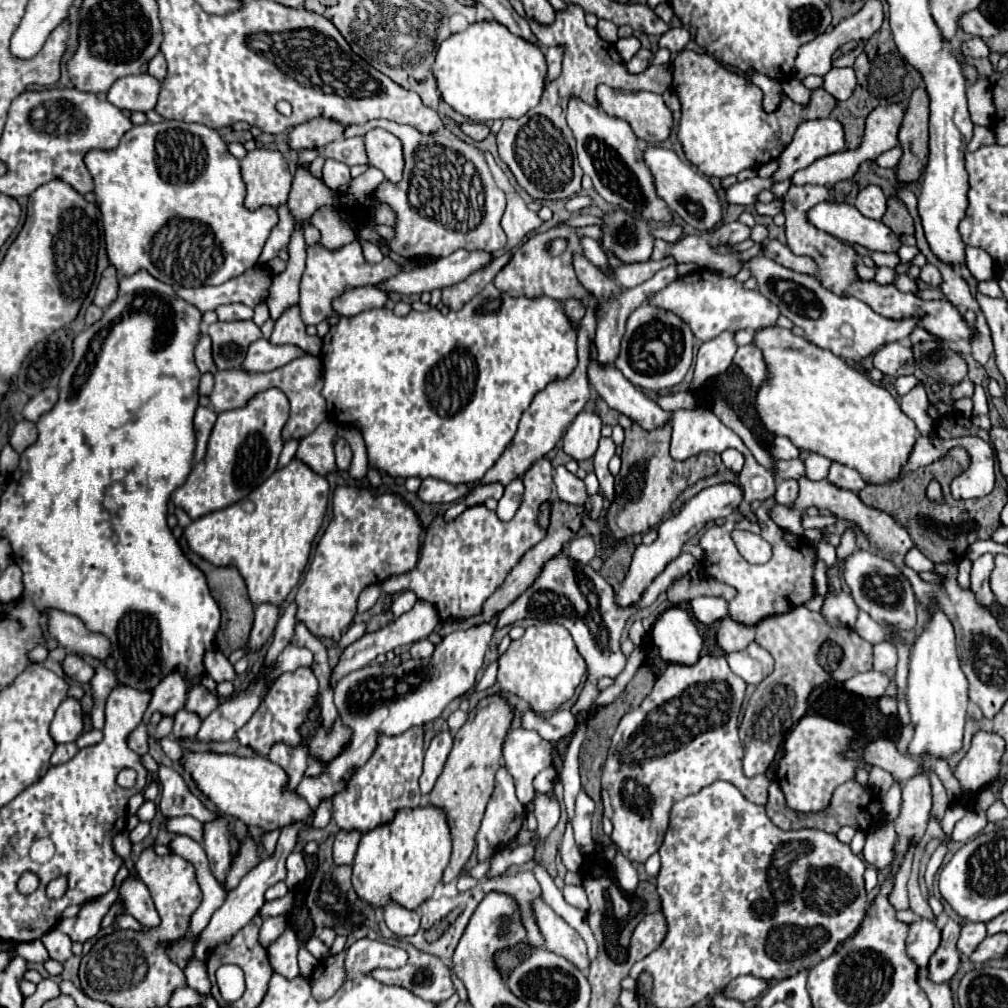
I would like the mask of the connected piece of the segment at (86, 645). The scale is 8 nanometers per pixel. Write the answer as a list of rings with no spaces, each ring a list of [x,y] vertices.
[[[47,609],[47,631],[69,653],[83,653],[95,659],[105,659],[109,655],[109,643],[103,635],[93,635],[85,629],[81,619],[59,609]]]

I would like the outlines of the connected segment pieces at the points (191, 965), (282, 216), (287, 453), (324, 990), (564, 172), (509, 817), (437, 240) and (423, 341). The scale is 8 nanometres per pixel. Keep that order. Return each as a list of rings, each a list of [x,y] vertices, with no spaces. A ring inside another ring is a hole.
[[[189,959],[187,967],[185,967],[185,977],[187,977],[187,985],[191,989],[195,989],[201,995],[211,995],[211,983],[209,983],[203,963],[197,963],[197,959]]]
[[[279,207],[279,223],[273,227],[261,255],[259,255],[259,265],[265,265],[269,259],[277,255],[277,251],[285,249],[289,245],[289,235],[293,233],[293,217],[289,215],[287,207]]]
[[[291,439],[289,443],[285,443],[285,447],[283,447],[283,451],[281,451],[281,455],[279,455],[279,469],[283,469],[293,457],[295,457],[295,451],[297,451],[297,441],[295,439]]]
[[[339,953],[335,957],[327,957],[319,961],[319,965],[313,971],[311,977],[311,991],[317,1001],[329,999],[343,983],[345,983],[345,967],[343,967],[345,953]]]
[[[567,5],[567,9],[555,13],[551,25],[541,25],[529,19],[531,29],[541,45],[561,45],[563,47],[563,71],[559,79],[549,83],[541,95],[537,107],[533,107],[521,119],[505,119],[501,131],[497,133],[499,157],[509,165],[517,183],[535,199],[571,199],[581,191],[583,171],[575,157],[575,139],[565,123],[565,110],[569,95],[585,97],[587,103],[597,103],[595,89],[599,83],[607,83],[613,89],[623,91],[653,91],[665,93],[671,87],[671,65],[661,65],[655,69],[651,65],[641,75],[629,75],[625,63],[619,57],[615,45],[603,41],[595,29],[585,23],[585,11],[579,5]]]
[[[501,765],[495,775],[495,791],[487,803],[487,811],[477,833],[479,861],[505,849],[519,833],[525,821],[527,809],[515,795],[515,783],[511,773]]]
[[[385,119],[369,121],[365,125],[351,125],[343,131],[343,137],[365,135],[375,127],[397,135],[405,147],[403,181],[383,181],[373,193],[377,203],[389,205],[395,211],[395,235],[391,241],[381,239],[389,251],[405,259],[417,259],[425,255],[445,257],[457,249],[501,251],[505,247],[507,235],[501,227],[501,217],[507,199],[495,185],[483,155],[471,143],[445,133],[421,135],[415,127],[397,125]]]
[[[489,283],[479,295],[475,295],[469,303],[463,305],[459,311],[449,311],[447,315],[441,315],[439,309],[429,309],[425,313],[411,311],[405,317],[397,317],[393,311],[379,309],[379,311],[363,311],[355,317],[341,317],[339,325],[333,325],[331,331],[323,339],[323,377],[325,385],[321,395],[327,401],[327,413],[335,419],[339,425],[355,425],[359,427],[369,455],[369,465],[377,471],[385,471],[391,477],[435,477],[447,483],[471,483],[477,479],[483,479],[483,475],[495,465],[495,461],[501,457],[501,453],[511,443],[517,423],[521,419],[521,413],[529,407],[535,393],[545,389],[551,381],[567,377],[575,365],[577,365],[577,333],[575,327],[565,319],[565,311],[561,311],[561,303],[551,297],[511,297],[505,291],[499,291],[493,283]],[[467,363],[475,363],[475,379],[467,379]]]

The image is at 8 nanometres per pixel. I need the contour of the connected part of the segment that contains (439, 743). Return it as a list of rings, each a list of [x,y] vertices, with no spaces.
[[[439,733],[429,749],[425,751],[425,765],[423,765],[423,775],[419,779],[419,785],[421,785],[421,791],[423,795],[429,795],[437,777],[443,773],[443,767],[445,767],[445,761],[449,757],[449,751],[453,747],[453,739],[449,733]]]

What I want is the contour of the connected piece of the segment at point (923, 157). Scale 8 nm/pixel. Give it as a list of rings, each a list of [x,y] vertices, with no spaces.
[[[919,87],[917,91],[913,91],[899,127],[899,145],[903,149],[903,157],[895,167],[899,183],[919,181],[919,177],[925,173],[925,163],[929,155],[927,119],[929,119],[929,97],[927,91]]]

